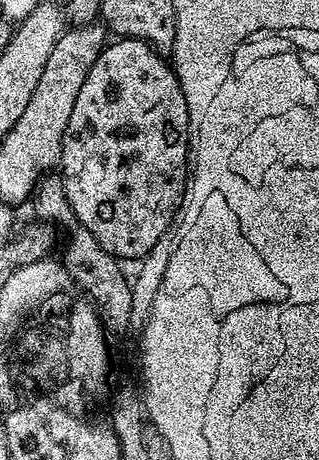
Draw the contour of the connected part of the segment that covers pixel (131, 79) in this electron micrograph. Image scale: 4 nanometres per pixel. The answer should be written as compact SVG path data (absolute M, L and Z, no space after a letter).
M114 39L106 43L99 54L95 66L87 74L87 82L83 82L83 90L79 90L79 98L75 98L75 106L71 109L71 119L67 121L67 130L63 134L59 175L63 182L63 190L67 194L67 202L71 202L71 210L77 220L112 256L122 262L133 260L136 256L145 256L165 236L165 231L173 224L177 216L177 207L182 207L187 196L187 173L189 172L189 115L187 114L187 98L183 98L183 90L179 86L179 78L173 72L173 65L162 53L155 51L150 44L142 40Z

